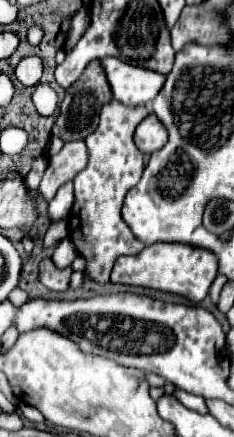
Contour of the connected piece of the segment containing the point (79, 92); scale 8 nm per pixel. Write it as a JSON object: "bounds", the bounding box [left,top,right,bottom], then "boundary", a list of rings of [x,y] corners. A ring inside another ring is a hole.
{"bounds":[53,59,113,141],"boundary":[[[93,59],[85,67],[83,75],[65,91],[65,99],[61,103],[61,113],[53,125],[53,135],[63,139],[63,141],[85,139],[91,131],[95,131],[95,127],[99,123],[99,111],[111,99],[113,99],[113,95],[111,95],[111,87],[107,83],[107,77],[103,75],[103,65],[99,63],[99,59]]]}

